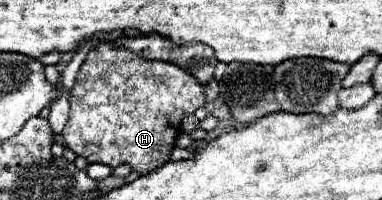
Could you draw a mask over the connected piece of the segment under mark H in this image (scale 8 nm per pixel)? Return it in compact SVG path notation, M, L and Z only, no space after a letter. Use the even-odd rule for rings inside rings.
M103 42L87 54L85 62L79 68L77 80L69 94L69 120L61 136L67 148L71 148L79 156L85 156L89 162L109 164L111 168L117 168L119 164L129 164L133 170L147 174L167 162L169 152L175 146L175 138L179 136L183 114L193 114L203 104L203 86L179 66L173 66L171 62L147 60L137 56L135 52L129 52L127 48L115 46L113 42Z

